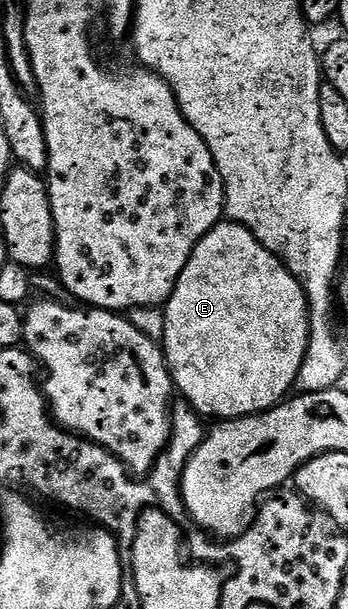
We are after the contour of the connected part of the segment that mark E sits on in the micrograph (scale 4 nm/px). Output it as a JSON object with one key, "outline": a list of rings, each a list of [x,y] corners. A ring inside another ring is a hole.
{"outline":[[[221,221],[195,246],[170,299],[165,304],[163,315],[164,337],[161,346],[167,357],[167,369],[171,372],[172,384],[177,388],[178,394],[180,391],[183,394],[180,396],[190,403],[200,416],[216,415],[214,417],[216,420],[226,421],[244,419],[246,415],[260,415],[271,407],[278,407],[288,398],[287,390],[295,387],[301,361],[307,352],[307,339],[311,336],[311,314],[307,312],[307,295],[301,289],[299,282],[291,276],[287,266],[276,255],[269,253],[269,249],[262,247],[257,237],[253,237],[253,233],[240,223]]]}

